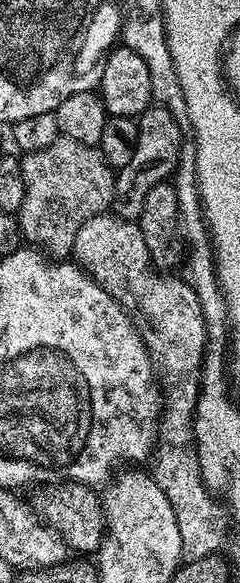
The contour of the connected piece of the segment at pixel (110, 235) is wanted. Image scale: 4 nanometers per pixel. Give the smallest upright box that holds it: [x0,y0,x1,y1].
[71,211,212,521]

